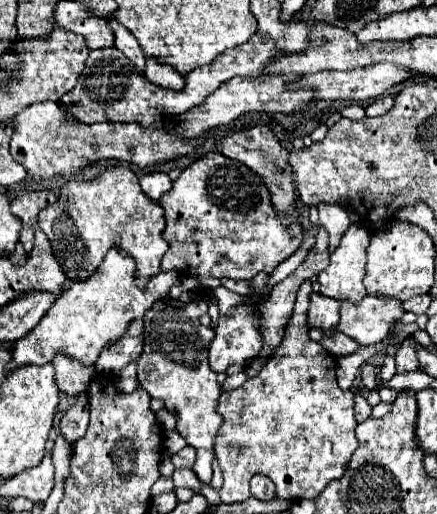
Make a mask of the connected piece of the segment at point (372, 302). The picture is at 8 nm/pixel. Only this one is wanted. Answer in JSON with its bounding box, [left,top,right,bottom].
[337,296,405,346]

